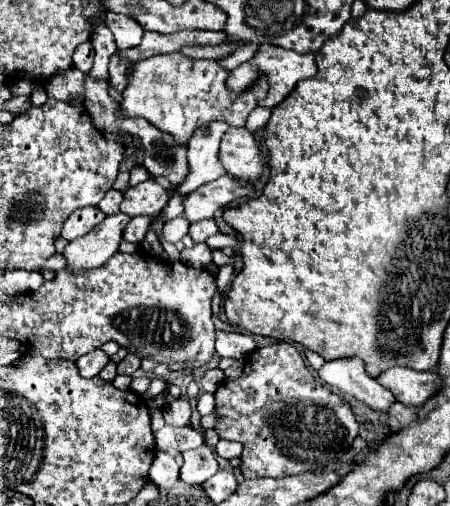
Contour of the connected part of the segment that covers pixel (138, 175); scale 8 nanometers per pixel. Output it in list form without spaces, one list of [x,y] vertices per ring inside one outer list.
[[[138,164],[132,172],[130,172],[130,186],[134,186],[134,184],[140,184],[140,182],[144,182],[144,180],[150,180],[152,176],[150,176],[150,172],[146,170],[146,166],[142,166],[142,164]]]

